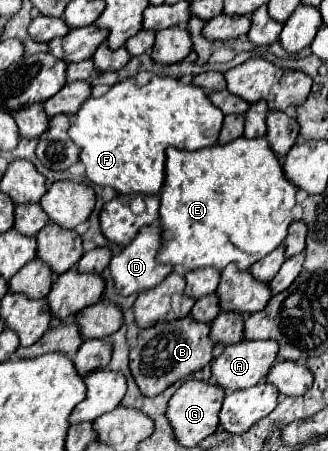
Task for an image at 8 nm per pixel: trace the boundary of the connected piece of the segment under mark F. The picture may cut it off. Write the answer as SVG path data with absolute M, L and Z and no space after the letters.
M133 77L115 83L101 97L89 97L81 109L71 117L71 139L81 147L81 161L85 165L91 183L101 187L113 187L117 193L129 195L155 195L163 187L165 177L165 149L179 147L187 151L203 149L217 143L223 111L215 107L201 87L183 85L175 77L153 77L147 85L139 87Z

